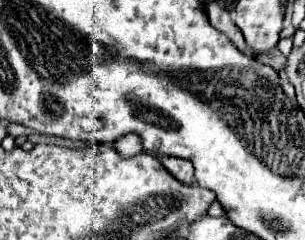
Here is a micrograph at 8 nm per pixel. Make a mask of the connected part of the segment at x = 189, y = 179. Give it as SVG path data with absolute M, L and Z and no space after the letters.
M162 158L162 164L182 184L188 184L188 186L194 184L194 170L192 170L192 164L188 160L182 160L182 158Z

